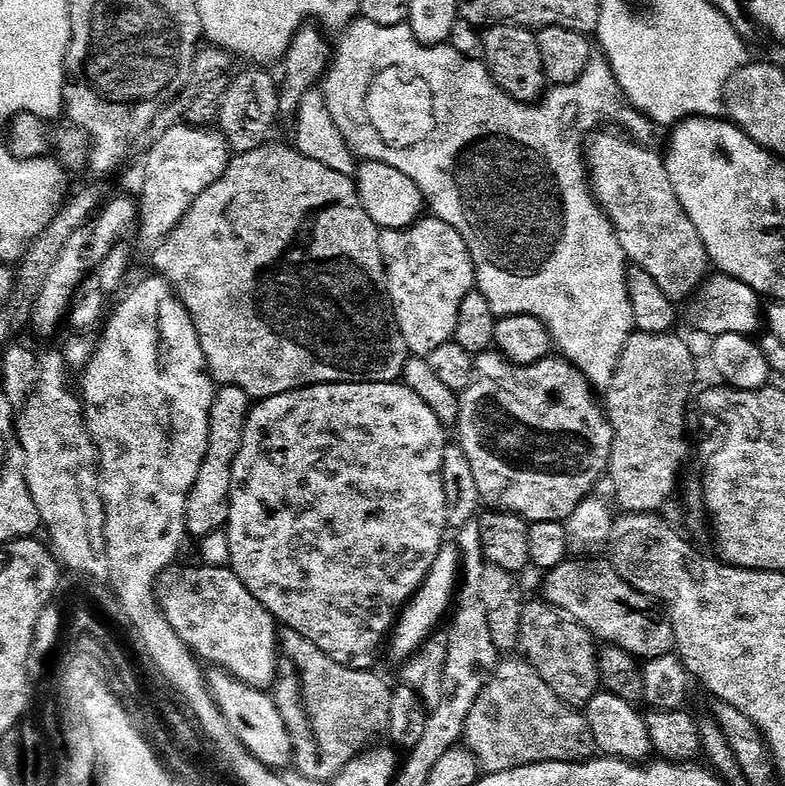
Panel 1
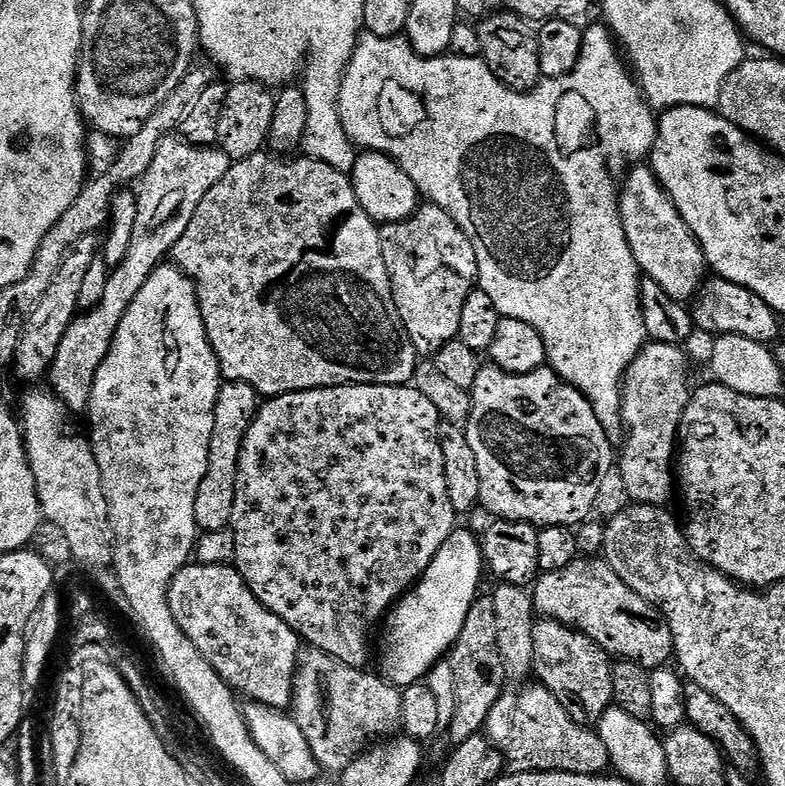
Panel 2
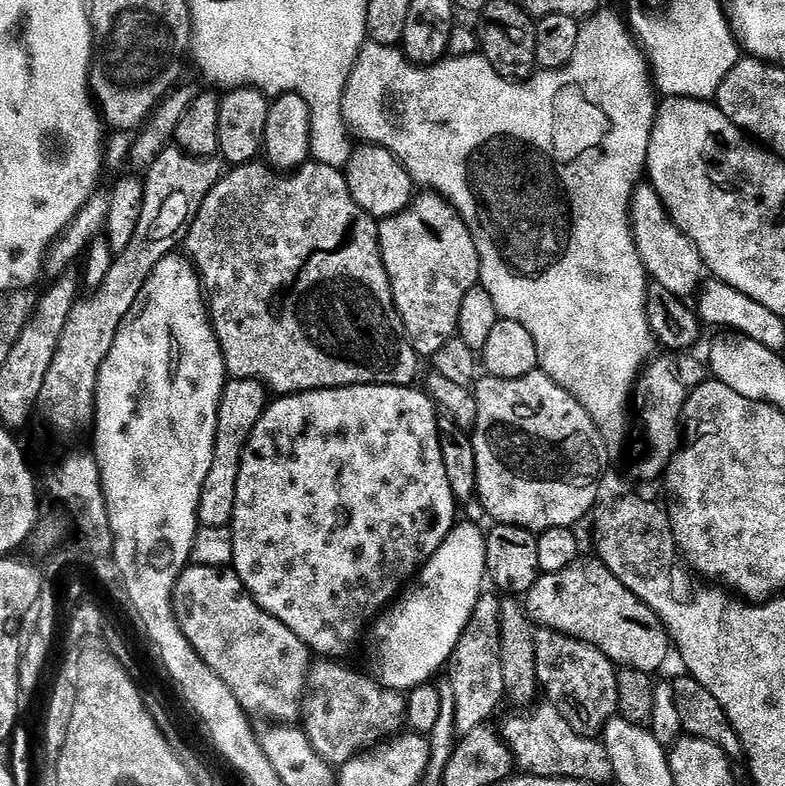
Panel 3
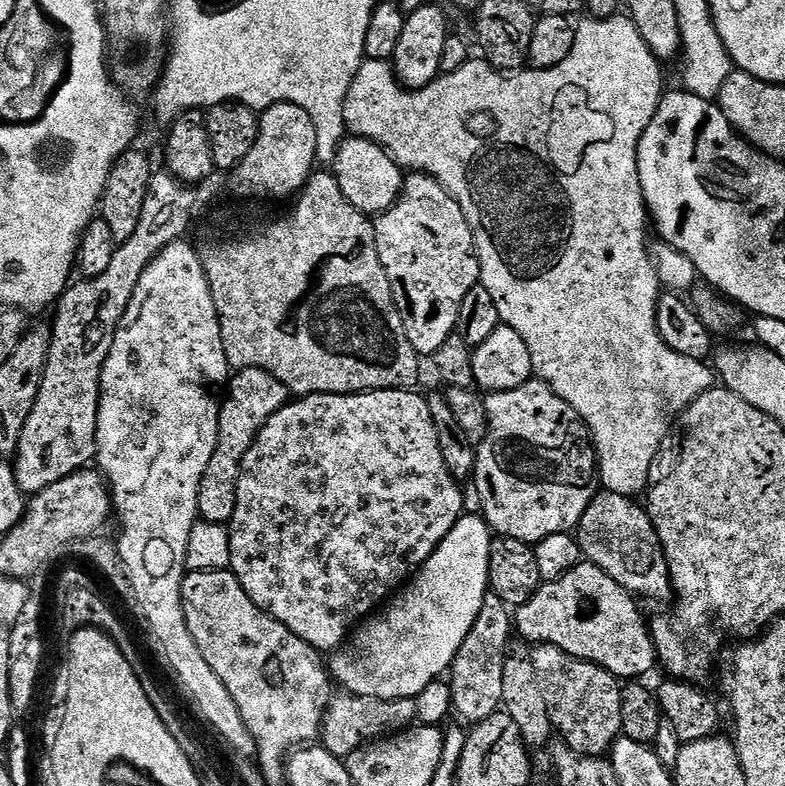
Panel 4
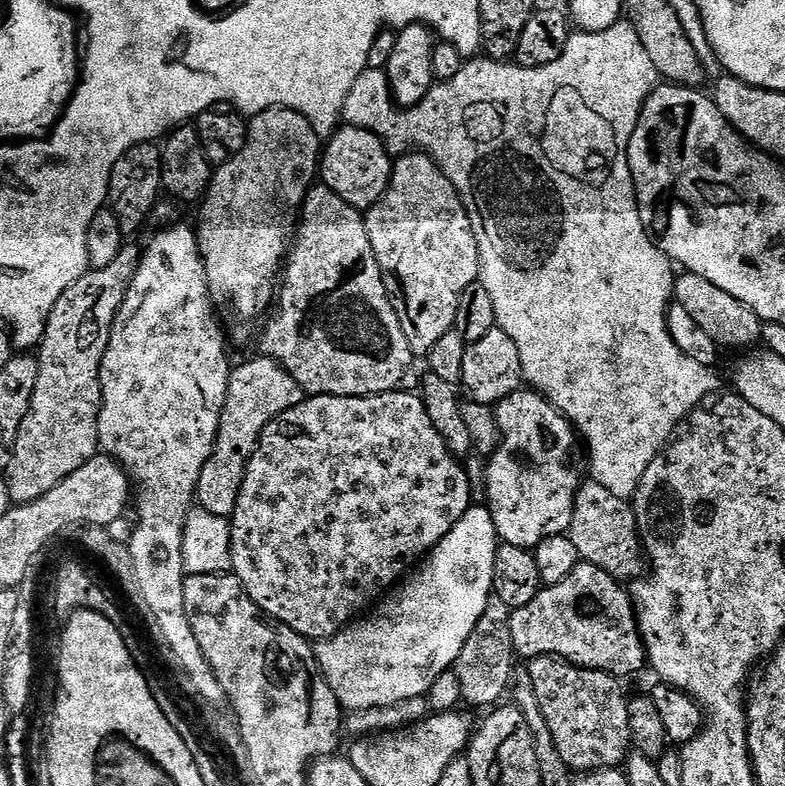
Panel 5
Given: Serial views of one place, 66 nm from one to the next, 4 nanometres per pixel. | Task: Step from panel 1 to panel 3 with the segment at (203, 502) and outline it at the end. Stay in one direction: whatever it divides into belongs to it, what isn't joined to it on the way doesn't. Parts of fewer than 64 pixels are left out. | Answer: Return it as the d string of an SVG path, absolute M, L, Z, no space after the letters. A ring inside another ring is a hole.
M229 379L224 386L224 393L218 406L218 426L214 442L214 462L210 462L210 474L202 486L198 502L197 521L205 528L227 528L231 525L234 514L234 498L238 498L238 470L242 466L242 454L248 445L258 418L268 409L269 389L259 380Z

